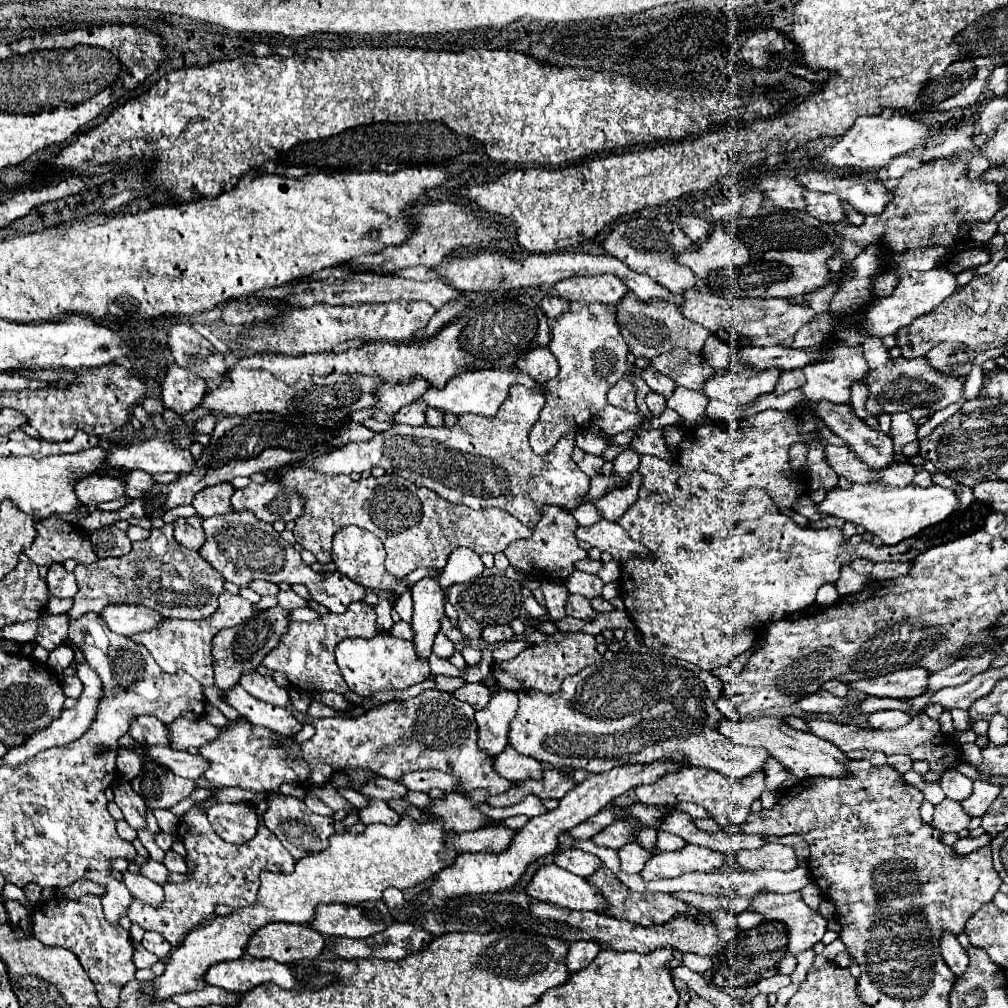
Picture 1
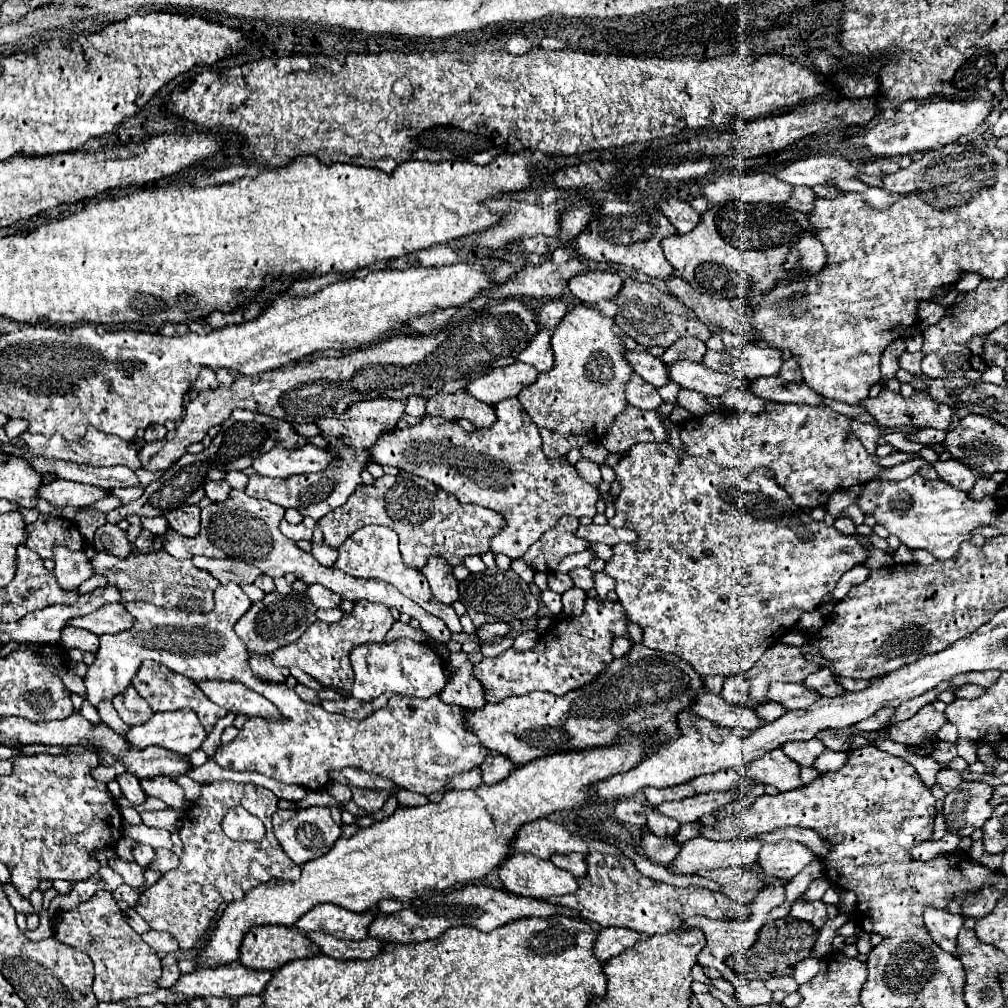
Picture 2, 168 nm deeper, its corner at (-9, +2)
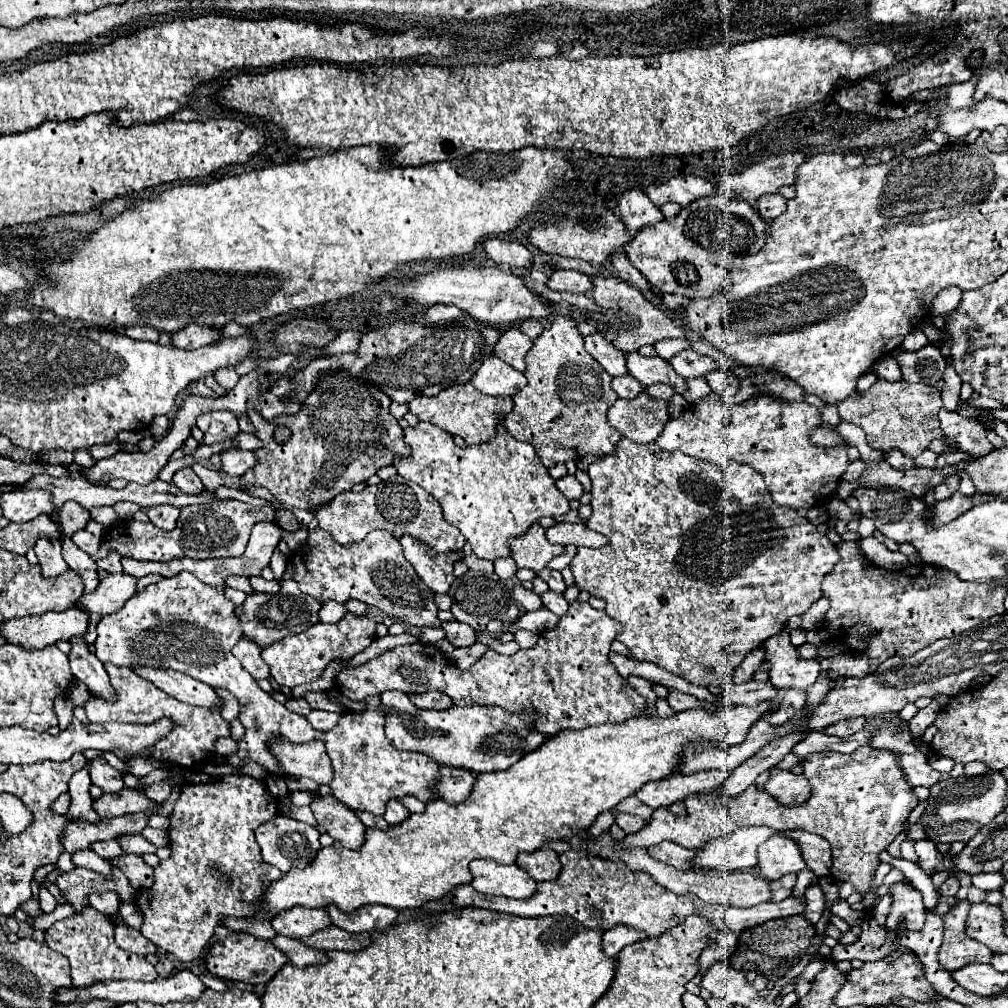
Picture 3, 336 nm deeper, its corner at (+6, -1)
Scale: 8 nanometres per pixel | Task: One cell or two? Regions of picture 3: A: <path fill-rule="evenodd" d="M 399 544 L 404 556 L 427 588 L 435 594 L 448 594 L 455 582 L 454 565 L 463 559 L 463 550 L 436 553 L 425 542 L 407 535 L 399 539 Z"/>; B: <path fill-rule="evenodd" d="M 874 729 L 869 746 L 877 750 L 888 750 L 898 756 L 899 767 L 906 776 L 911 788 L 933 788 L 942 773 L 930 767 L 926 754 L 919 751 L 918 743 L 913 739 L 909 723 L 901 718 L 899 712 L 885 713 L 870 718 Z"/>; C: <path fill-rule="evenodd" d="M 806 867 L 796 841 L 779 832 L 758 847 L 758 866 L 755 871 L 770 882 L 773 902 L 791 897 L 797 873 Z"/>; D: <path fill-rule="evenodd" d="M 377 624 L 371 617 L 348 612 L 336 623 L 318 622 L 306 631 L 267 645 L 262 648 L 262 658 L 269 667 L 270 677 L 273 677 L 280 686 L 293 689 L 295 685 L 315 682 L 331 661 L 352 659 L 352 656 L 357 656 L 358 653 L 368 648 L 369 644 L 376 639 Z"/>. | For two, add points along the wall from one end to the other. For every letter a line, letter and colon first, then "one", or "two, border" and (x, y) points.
A: one
B: one
C: two, border (796, 873), (787, 873), (775, 880), (769, 881)
D: one

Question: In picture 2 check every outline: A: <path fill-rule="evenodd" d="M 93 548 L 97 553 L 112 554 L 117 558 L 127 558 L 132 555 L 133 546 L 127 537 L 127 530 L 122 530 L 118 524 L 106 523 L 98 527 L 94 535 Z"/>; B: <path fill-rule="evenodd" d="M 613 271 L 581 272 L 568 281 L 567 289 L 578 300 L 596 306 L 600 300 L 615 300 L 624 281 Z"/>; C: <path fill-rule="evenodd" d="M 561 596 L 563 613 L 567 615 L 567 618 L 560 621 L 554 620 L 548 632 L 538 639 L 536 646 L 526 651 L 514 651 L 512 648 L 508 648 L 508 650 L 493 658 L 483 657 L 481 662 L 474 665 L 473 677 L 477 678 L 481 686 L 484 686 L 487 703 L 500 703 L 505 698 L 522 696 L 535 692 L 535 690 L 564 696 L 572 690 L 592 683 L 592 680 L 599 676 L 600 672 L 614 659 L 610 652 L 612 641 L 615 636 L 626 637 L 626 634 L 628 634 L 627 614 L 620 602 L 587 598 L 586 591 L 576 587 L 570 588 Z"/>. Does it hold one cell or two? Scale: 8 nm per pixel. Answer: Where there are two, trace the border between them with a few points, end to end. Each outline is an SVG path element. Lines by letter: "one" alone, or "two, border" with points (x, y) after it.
A: one
B: one
C: two, border (587, 598), (579, 615), (567, 617)

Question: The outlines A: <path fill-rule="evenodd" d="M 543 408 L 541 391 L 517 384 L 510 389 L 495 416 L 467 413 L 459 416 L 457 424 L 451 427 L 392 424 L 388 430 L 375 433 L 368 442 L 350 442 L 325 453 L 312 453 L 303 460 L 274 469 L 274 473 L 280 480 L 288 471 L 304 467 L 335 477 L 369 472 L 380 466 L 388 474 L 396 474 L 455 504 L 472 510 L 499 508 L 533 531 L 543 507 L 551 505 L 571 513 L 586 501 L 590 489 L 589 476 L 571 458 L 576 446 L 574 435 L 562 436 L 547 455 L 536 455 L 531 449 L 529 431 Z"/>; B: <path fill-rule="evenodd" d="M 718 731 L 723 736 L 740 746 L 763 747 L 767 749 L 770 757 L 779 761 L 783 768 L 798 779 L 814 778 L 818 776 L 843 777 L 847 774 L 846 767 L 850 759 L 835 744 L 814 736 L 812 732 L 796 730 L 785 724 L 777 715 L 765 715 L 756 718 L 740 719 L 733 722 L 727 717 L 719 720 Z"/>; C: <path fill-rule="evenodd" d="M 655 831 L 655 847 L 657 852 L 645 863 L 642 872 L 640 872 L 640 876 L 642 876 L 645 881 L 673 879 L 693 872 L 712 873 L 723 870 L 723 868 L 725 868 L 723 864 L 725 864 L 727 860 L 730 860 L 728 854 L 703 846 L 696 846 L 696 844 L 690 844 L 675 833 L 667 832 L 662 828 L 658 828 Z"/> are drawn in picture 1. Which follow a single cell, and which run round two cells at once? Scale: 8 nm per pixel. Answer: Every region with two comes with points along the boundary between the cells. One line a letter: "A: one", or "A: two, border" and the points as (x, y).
A: one
B: one
C: two, border (688, 843), (673, 851), (657, 852)

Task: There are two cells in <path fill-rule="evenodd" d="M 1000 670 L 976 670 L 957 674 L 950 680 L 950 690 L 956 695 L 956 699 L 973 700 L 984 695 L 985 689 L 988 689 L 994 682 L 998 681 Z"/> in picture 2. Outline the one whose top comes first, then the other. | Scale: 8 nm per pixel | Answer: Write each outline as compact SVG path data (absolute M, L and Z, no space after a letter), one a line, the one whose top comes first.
M976 670L972 672L966 672L963 674L957 674L955 677L953 676L950 680L950 690L954 693L956 688L962 686L962 684L976 684L977 686L982 686L985 689L988 689L994 682L998 681L1000 674L1002 672L1000 670L987 670L981 671Z
M962 684L959 688L954 690L954 695L956 699L973 700L978 699L981 695L984 695L985 688L982 686L977 686L976 684Z

